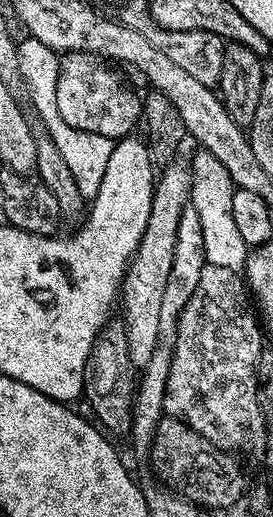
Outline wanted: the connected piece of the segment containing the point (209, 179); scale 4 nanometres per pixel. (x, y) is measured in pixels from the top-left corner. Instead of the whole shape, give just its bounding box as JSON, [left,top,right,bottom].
[189,149,249,272]

